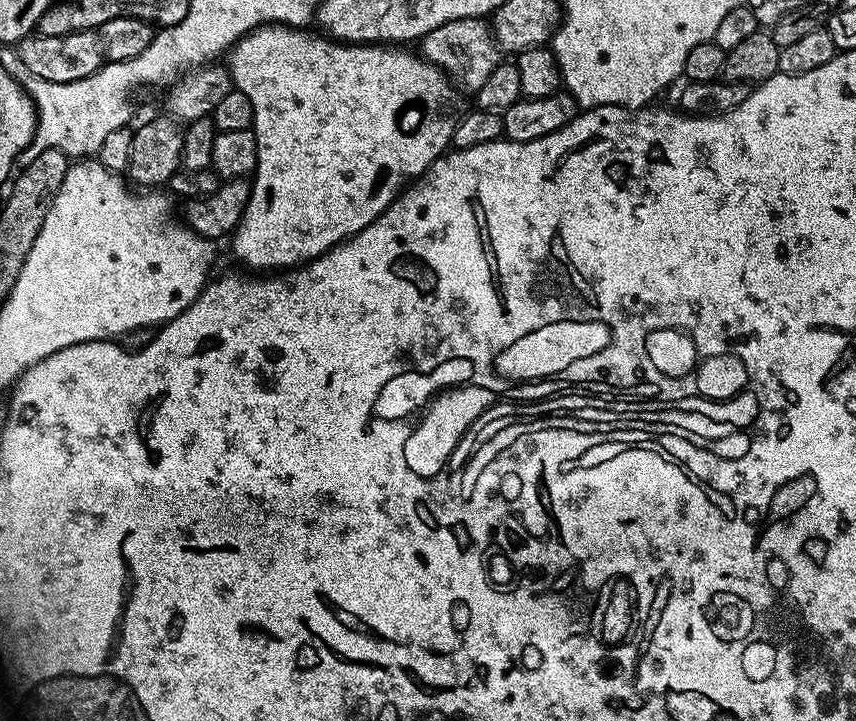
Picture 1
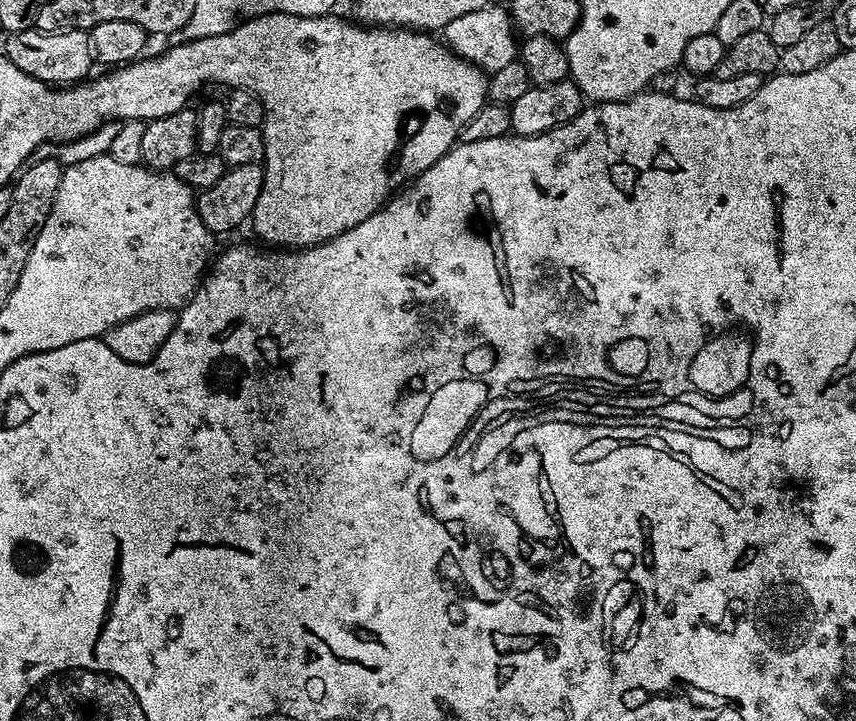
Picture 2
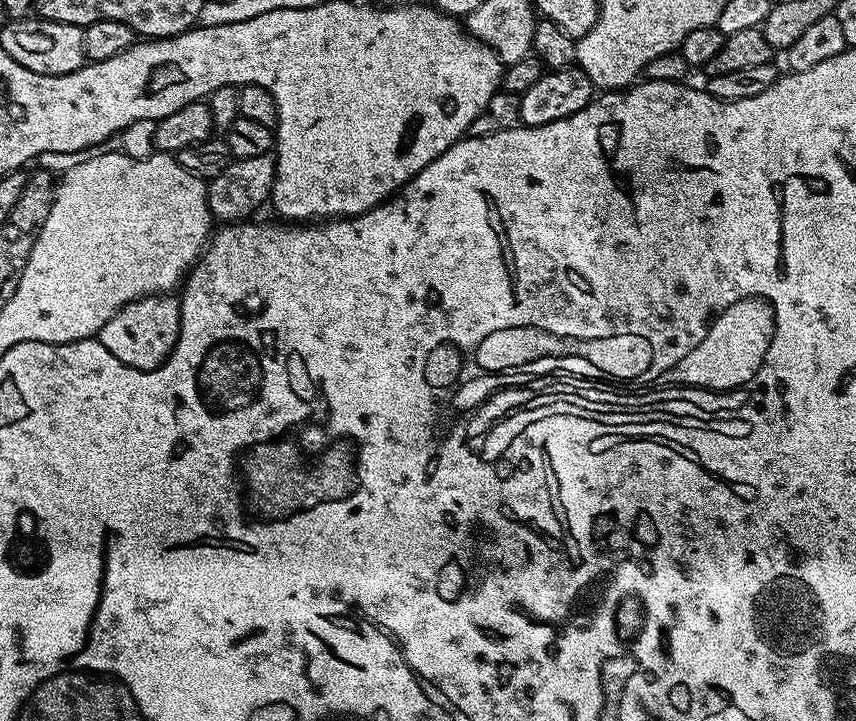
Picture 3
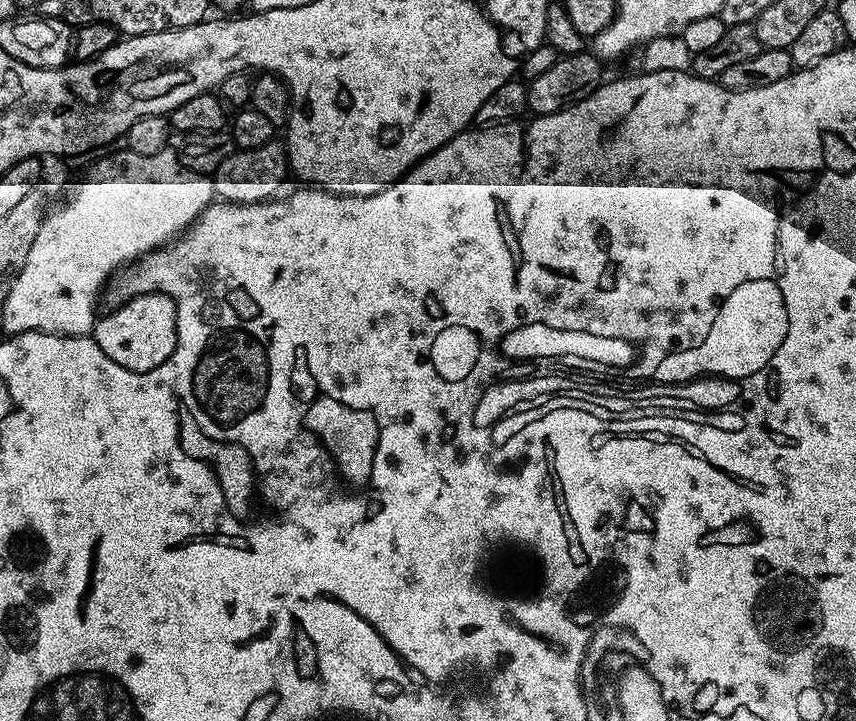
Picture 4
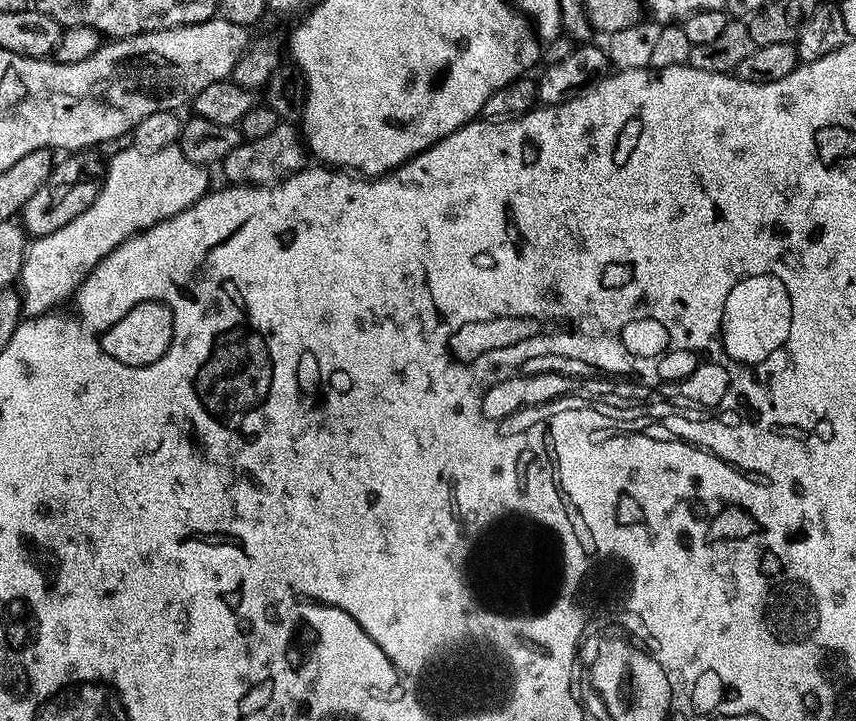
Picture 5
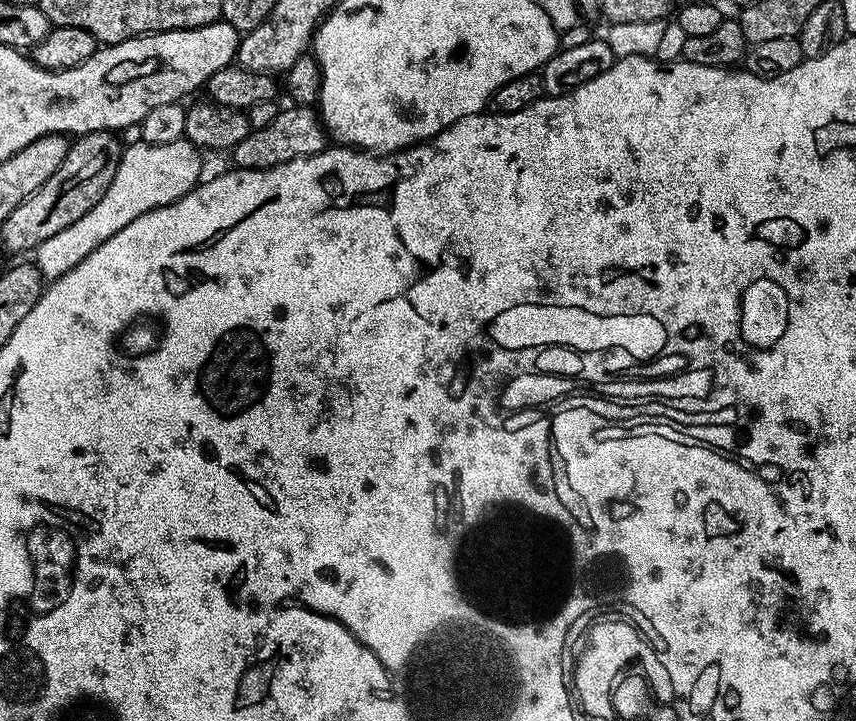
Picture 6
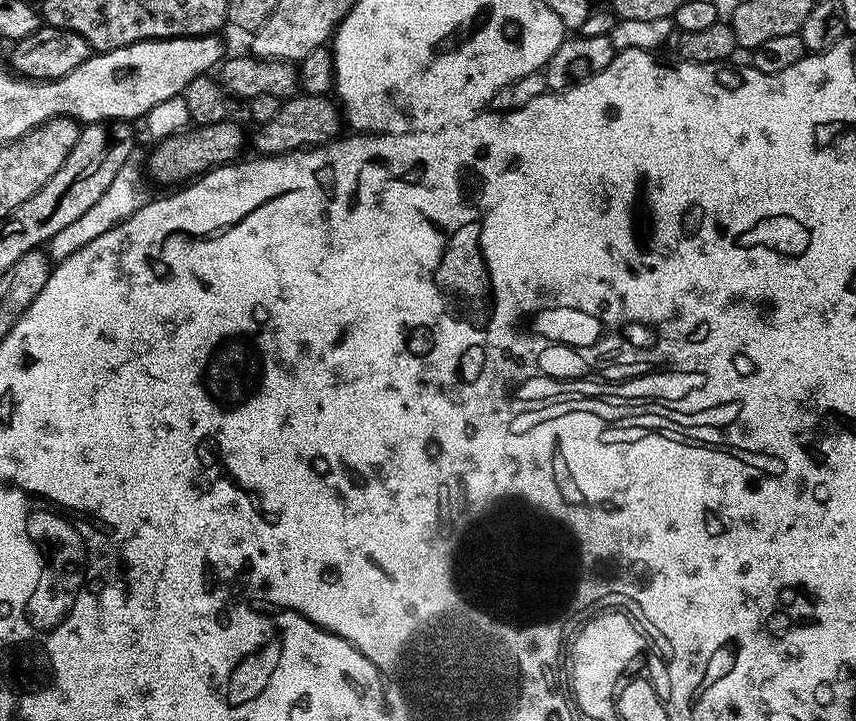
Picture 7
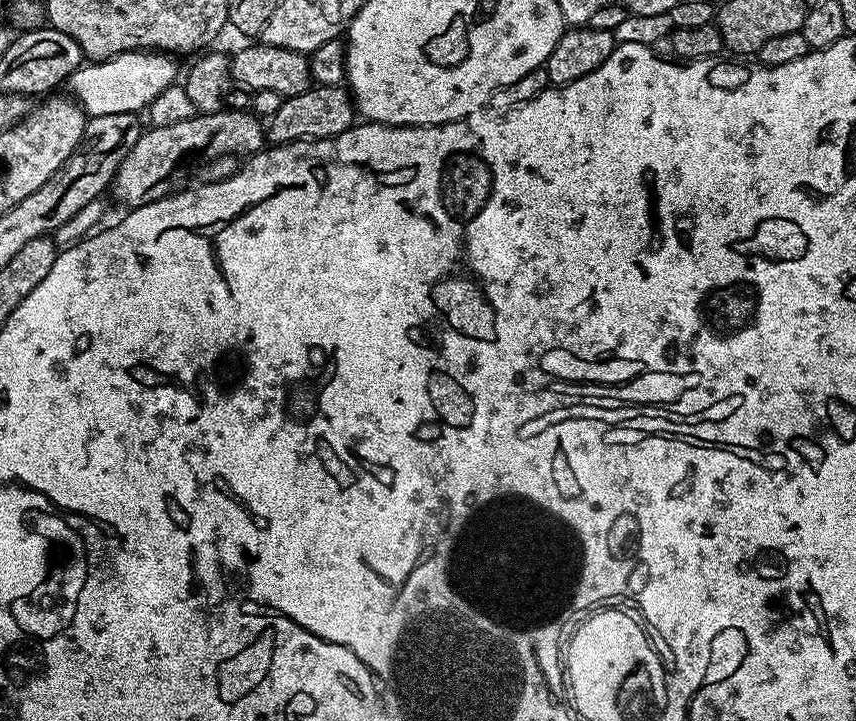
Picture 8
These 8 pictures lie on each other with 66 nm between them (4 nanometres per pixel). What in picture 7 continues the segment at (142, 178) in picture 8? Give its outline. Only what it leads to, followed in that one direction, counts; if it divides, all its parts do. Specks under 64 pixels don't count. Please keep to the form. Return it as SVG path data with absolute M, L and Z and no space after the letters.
M232 120L226 123L193 127L181 135L171 136L159 141L155 147L156 149L148 156L148 168L146 164L147 179L149 181L152 179L156 184L176 184L172 186L180 186L185 182L191 182L203 176L205 172L220 168L223 164L239 161L245 155L245 153L243 154L244 132Z

